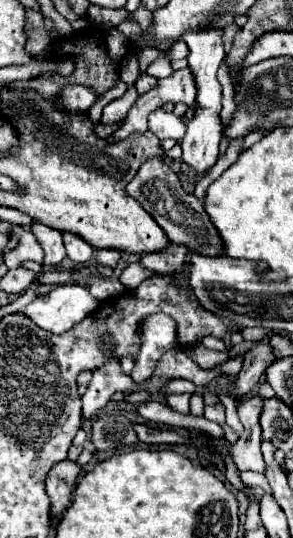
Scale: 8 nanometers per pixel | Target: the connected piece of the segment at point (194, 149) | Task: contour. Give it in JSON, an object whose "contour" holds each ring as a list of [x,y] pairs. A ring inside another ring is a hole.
{"contour":[[[201,31],[201,33],[185,33],[183,39],[189,47],[189,69],[195,77],[195,85],[197,85],[197,101],[195,101],[195,109],[193,109],[193,117],[187,123],[187,133],[181,141],[181,149],[183,149],[183,161],[189,163],[197,175],[211,169],[219,157],[219,141],[221,141],[221,83],[217,81],[217,69],[225,57],[223,51],[223,39],[221,39],[221,31]]]}

